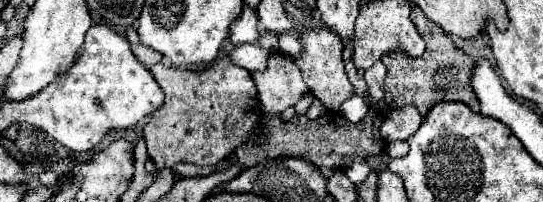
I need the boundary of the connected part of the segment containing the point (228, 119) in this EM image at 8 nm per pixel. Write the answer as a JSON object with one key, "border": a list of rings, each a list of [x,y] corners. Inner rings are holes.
{"border":[[[230,56],[220,58],[204,70],[182,70],[156,64],[150,68],[166,94],[160,110],[144,126],[148,154],[156,168],[172,168],[178,162],[214,166],[234,154],[258,124],[262,110],[256,100],[256,86],[250,72],[236,66]]]}

